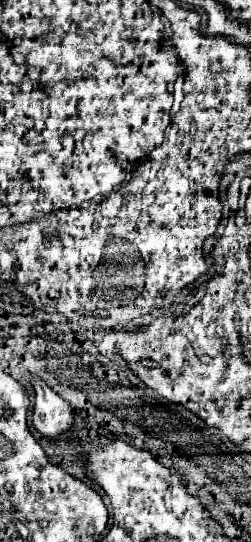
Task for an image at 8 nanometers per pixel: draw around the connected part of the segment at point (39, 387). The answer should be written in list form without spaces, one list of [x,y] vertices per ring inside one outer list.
[[[34,379],[32,387],[36,393],[32,415],[34,427],[48,439],[56,439],[62,433],[68,433],[74,425],[74,411],[70,405],[40,379]]]

